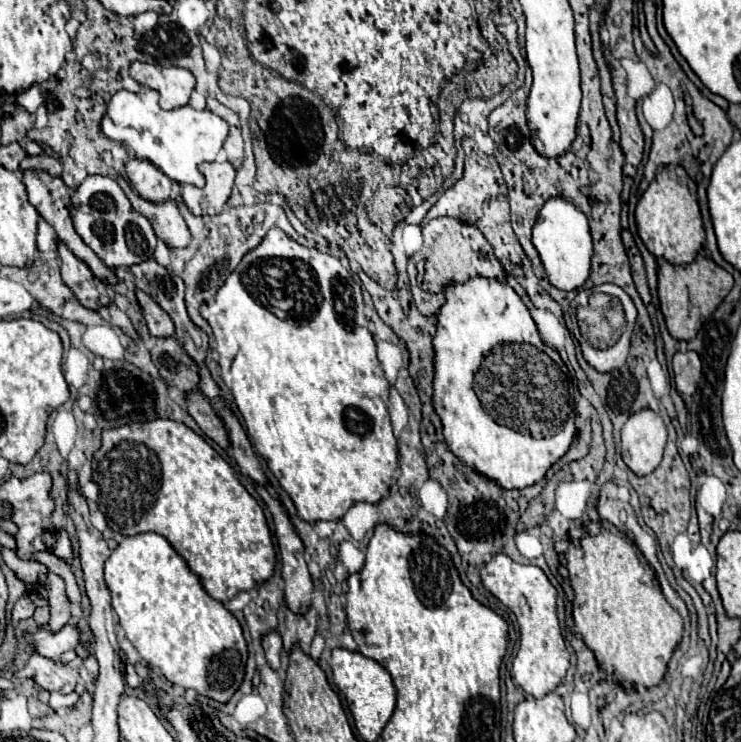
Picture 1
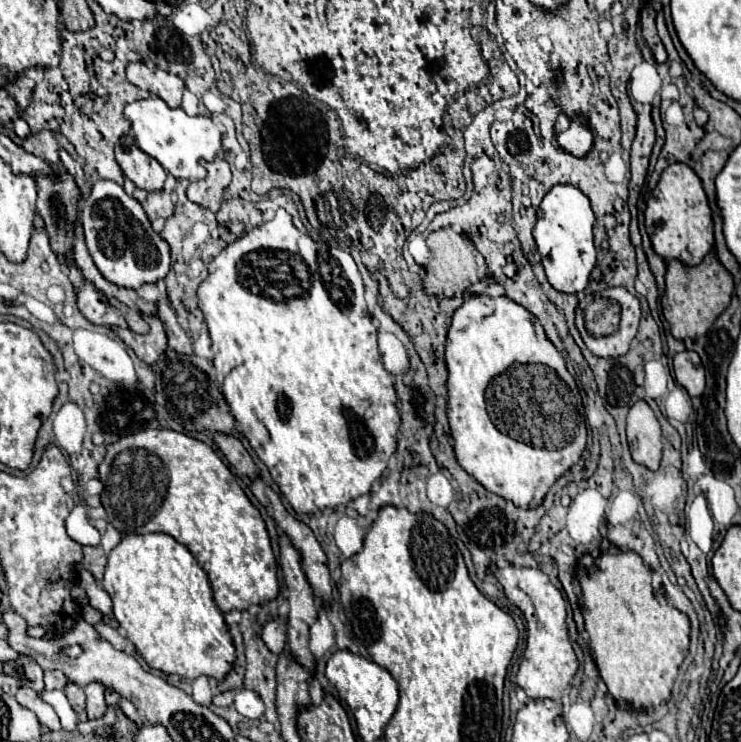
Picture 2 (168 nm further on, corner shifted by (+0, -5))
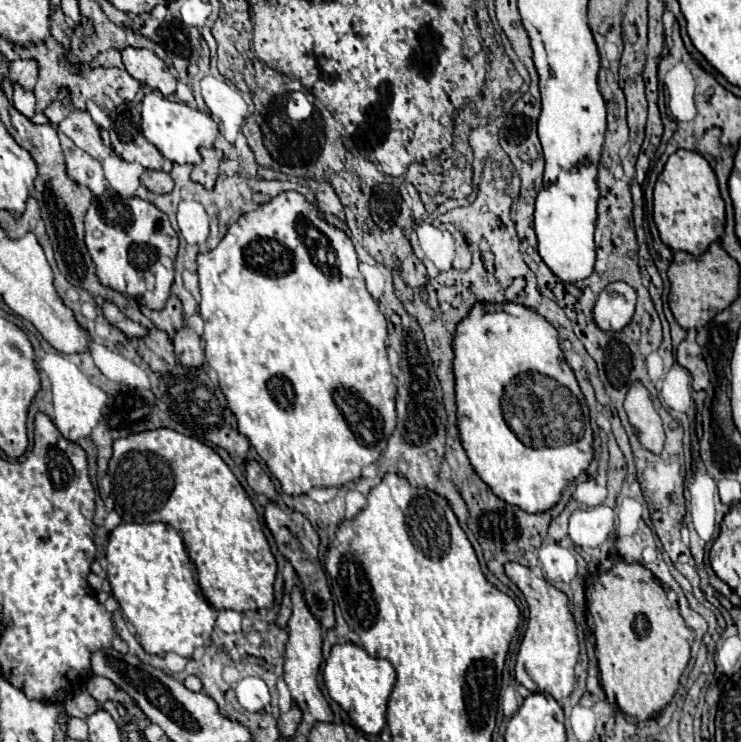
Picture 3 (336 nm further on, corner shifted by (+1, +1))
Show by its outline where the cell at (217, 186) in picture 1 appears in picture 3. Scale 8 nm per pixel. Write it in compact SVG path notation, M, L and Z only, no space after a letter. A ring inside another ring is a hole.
M200 148L200 154L202 154L202 162L194 166L192 170L192 180L194 182L200 182L206 190L210 190L220 174L220 158L222 158L222 152L216 150L216 148Z

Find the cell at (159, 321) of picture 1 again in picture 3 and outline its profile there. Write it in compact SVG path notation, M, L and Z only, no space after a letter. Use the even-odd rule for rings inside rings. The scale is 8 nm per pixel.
M190 328L178 330L178 334L172 340L176 358L186 368L204 368L204 350L200 344L200 336L194 334Z

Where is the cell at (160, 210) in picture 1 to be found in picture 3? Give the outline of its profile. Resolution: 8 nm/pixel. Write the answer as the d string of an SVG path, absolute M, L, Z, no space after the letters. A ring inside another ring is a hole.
M144 170L140 180L148 190L158 192L158 194L168 194L174 188L174 180L170 178L170 174L162 170Z

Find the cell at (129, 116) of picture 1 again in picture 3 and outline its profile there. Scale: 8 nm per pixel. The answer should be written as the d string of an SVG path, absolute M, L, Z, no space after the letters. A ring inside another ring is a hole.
M150 92L148 96L144 96L142 102L142 132L146 140L162 152L164 158L176 164L198 164L202 162L198 148L214 146L214 140L218 136L218 124L208 114L190 108L188 104L166 98L160 92Z

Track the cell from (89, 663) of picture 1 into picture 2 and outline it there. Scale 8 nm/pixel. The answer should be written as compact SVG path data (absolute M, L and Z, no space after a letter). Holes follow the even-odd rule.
M89 682L85 686L85 696L87 696L87 716L89 716L89 720L101 718L107 710L105 686L99 686L99 682Z

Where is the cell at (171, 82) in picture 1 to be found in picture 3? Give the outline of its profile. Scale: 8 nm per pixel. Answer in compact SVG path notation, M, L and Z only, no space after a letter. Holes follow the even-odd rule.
M124 48L122 62L132 78L150 88L160 90L164 96L176 92L176 78L170 74L168 66L150 50L144 48Z

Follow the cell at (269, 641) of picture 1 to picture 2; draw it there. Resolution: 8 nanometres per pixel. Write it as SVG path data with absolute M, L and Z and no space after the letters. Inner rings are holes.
M271 620L271 622L267 622L265 628L263 628L261 638L263 638L265 646L267 646L273 654L281 654L283 646L285 646L285 640L287 640L287 636L285 636L285 628L279 624L279 620Z

